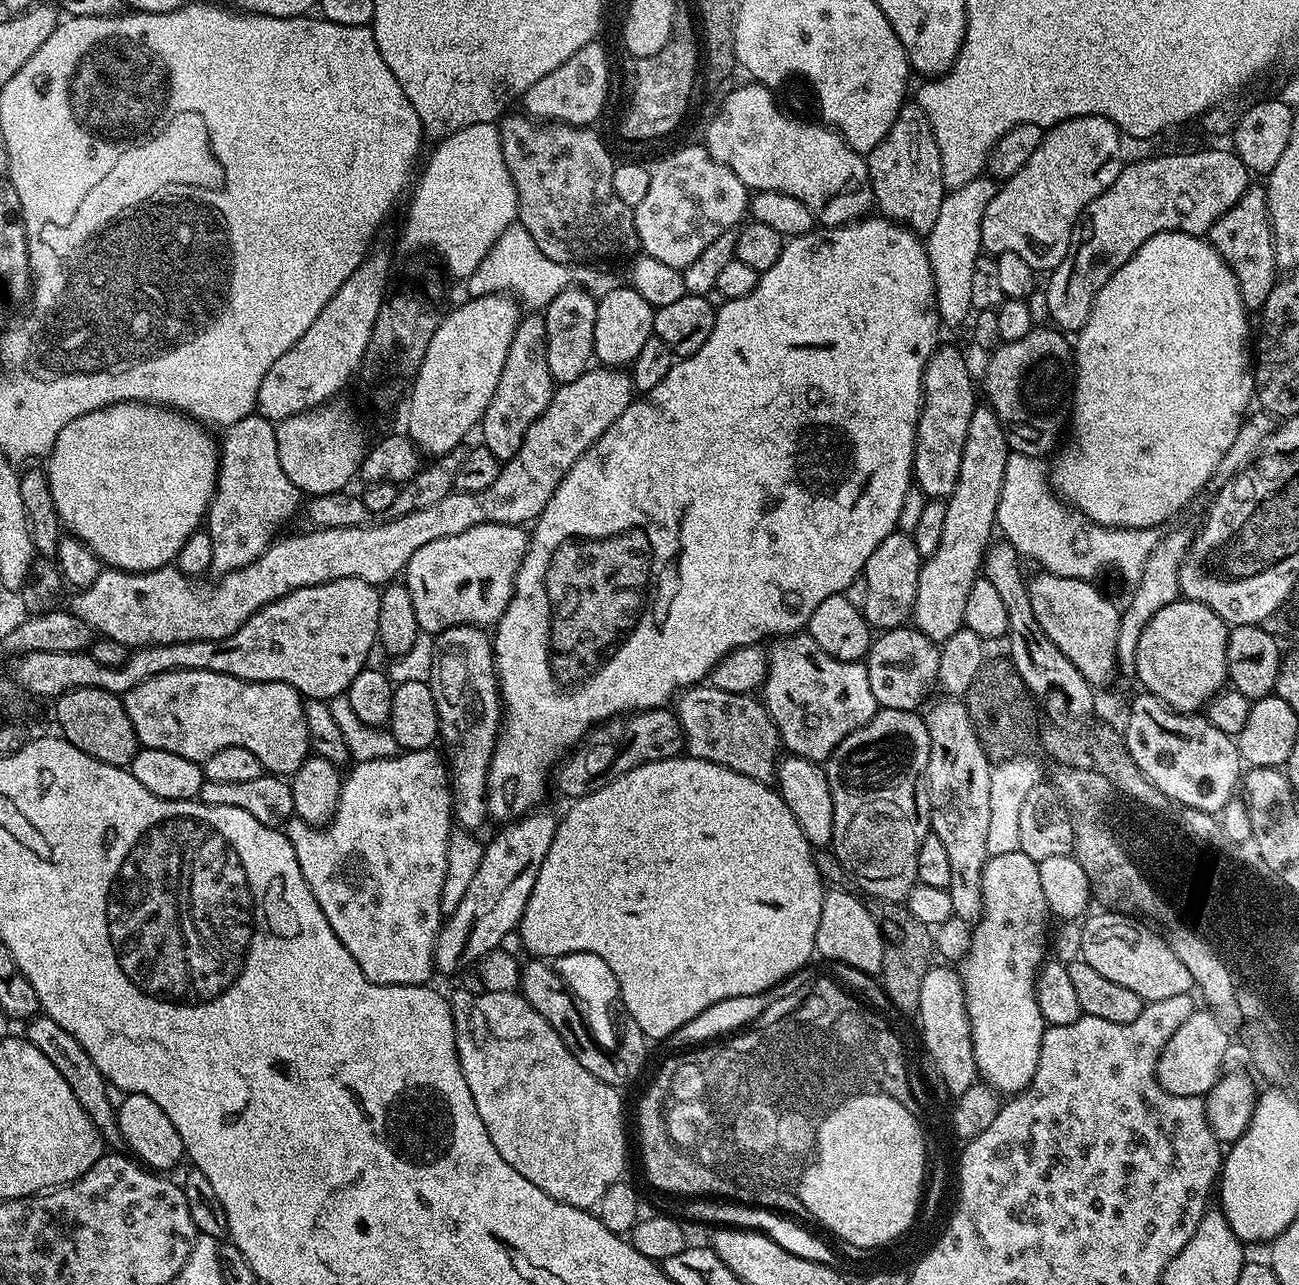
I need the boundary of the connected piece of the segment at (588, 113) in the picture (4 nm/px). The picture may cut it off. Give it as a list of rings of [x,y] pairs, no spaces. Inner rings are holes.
[[[593,42],[582,46],[578,54],[570,54],[558,70],[538,78],[522,98],[523,111],[534,120],[574,124],[577,126],[595,125],[595,120],[604,112],[604,103],[608,100],[608,52]]]

